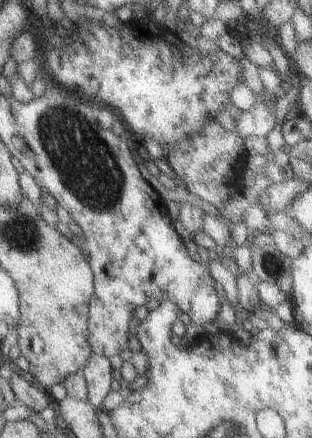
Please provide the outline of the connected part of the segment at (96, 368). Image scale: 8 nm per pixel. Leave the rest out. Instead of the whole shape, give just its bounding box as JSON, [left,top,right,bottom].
[80,352,112,409]

